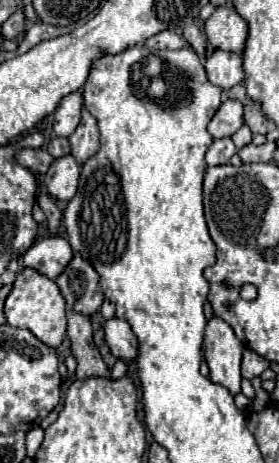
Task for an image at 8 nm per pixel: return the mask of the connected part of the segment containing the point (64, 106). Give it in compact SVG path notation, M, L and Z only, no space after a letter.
M76 91L66 95L60 101L60 107L54 111L54 133L58 137L70 137L80 123L80 109L82 109L82 95Z

